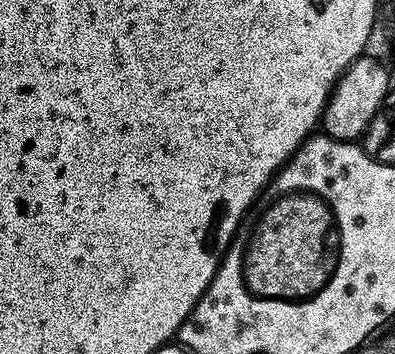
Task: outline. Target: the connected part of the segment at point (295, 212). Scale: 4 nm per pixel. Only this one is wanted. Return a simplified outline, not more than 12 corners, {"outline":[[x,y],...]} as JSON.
{"outline":[[268,183],[239,279],[309,303],[343,265],[341,221],[317,187]]}

